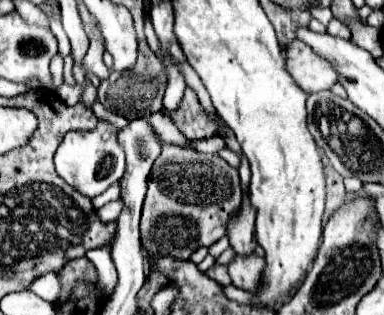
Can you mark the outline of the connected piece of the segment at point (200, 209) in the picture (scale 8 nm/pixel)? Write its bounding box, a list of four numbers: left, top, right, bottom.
[140,144,242,260]

